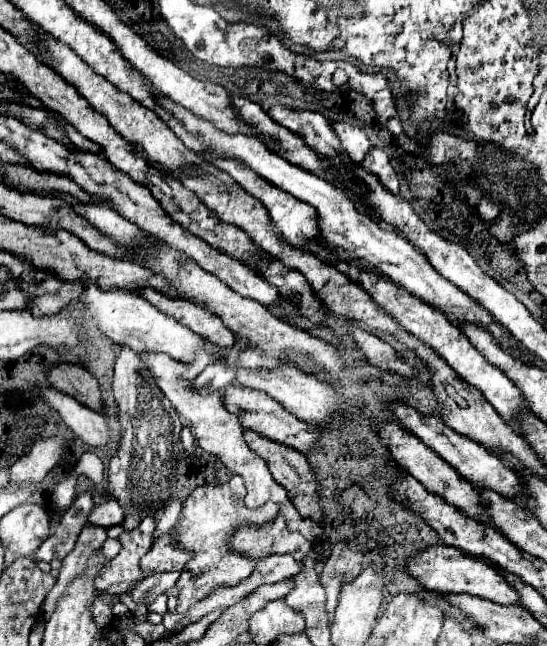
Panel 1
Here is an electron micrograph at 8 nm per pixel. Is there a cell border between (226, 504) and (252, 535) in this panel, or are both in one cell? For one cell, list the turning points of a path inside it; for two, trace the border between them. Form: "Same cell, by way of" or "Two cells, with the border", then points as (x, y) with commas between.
Two cells, with the border (257, 560), (256, 558), (236, 553), (236, 551), (230, 551), (228, 547), (229, 540), (244, 524), (264, 525), (264, 523), (274, 521), (280, 515)

